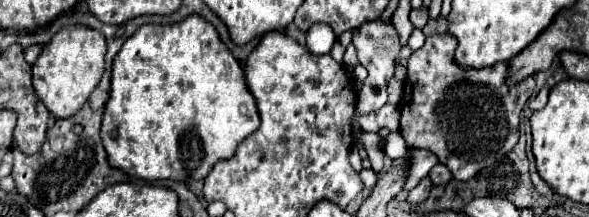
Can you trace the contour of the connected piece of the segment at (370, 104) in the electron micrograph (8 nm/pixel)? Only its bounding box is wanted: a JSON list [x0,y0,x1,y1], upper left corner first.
[352,17,402,141]

